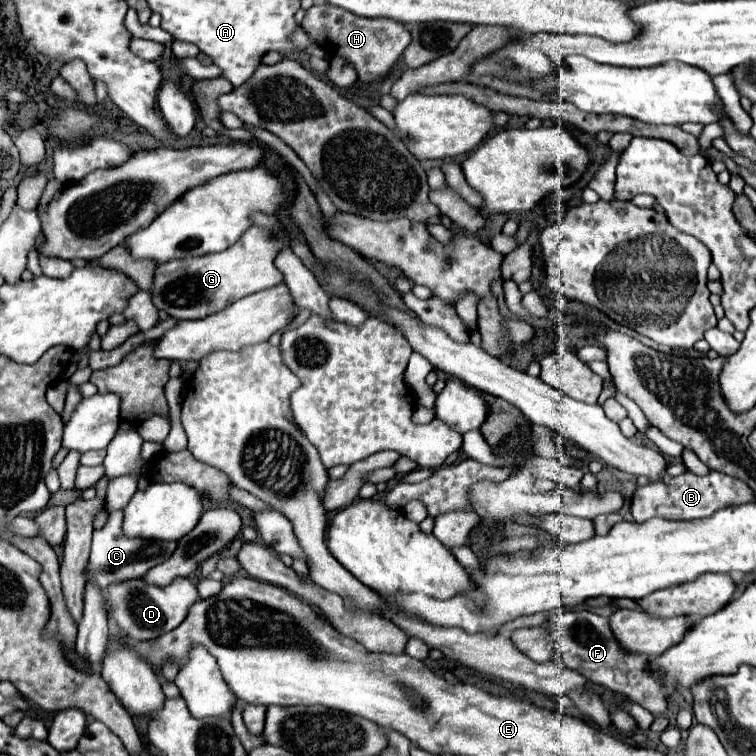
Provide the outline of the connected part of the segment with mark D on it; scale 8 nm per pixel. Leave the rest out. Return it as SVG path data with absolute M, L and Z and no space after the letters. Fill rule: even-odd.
M142 578L124 580L118 584L110 584L106 590L108 608L114 624L126 632L126 636L134 642L154 640L162 634L174 630L188 614L188 608L198 600L196 584L190 578L176 578L172 584L160 588L154 584L146 584Z

